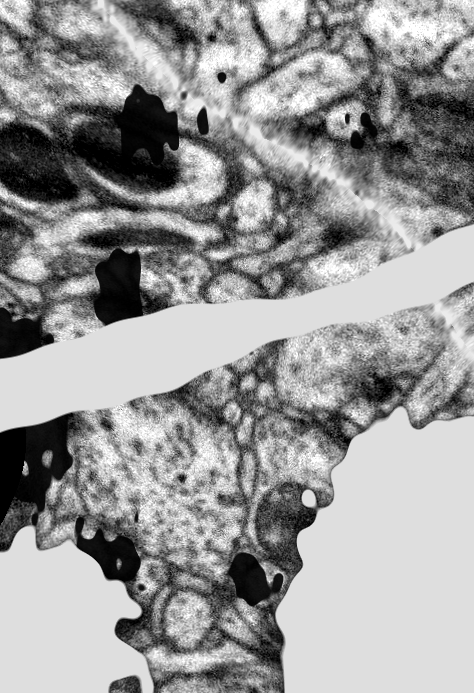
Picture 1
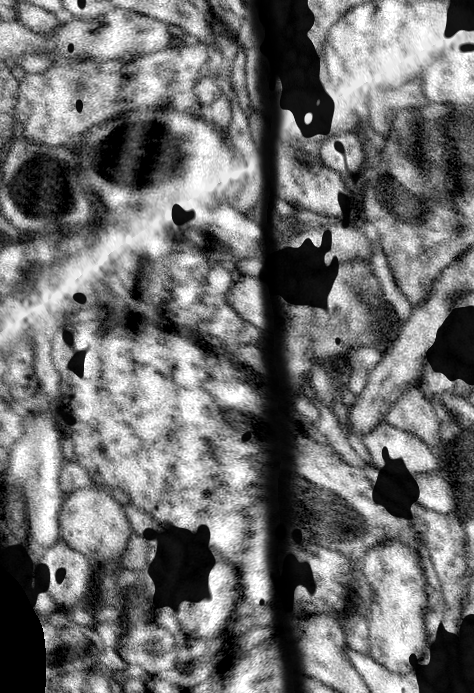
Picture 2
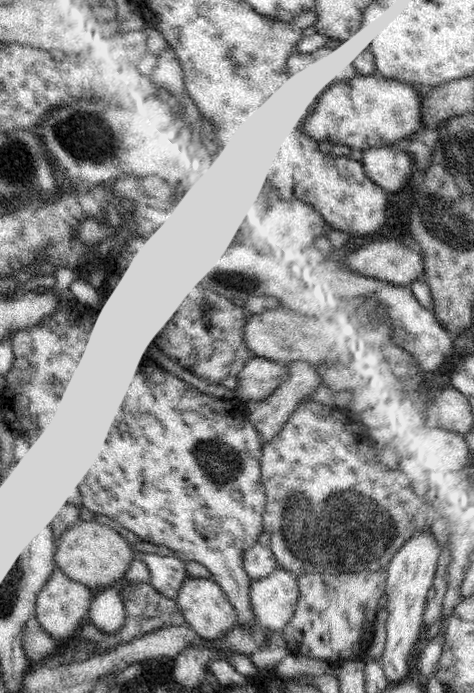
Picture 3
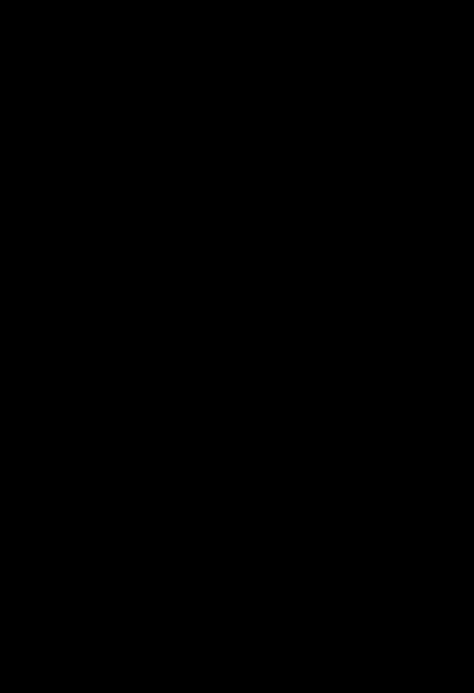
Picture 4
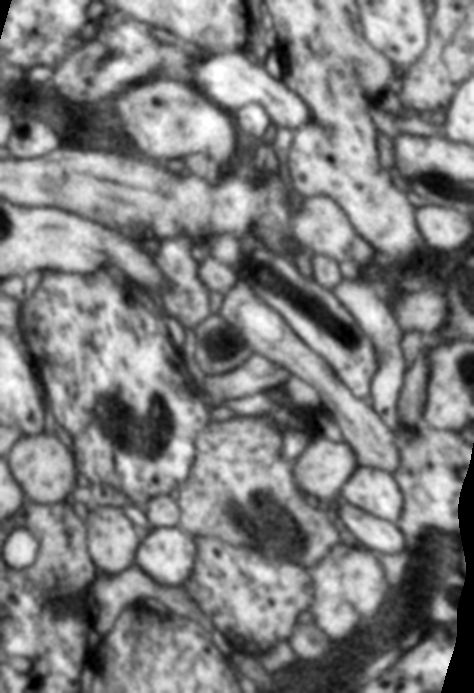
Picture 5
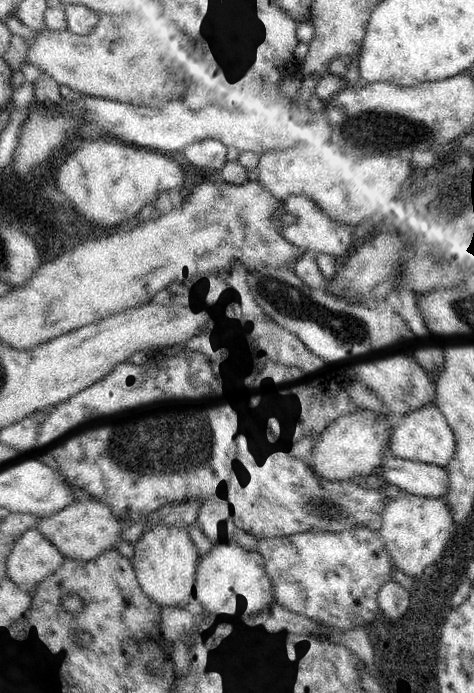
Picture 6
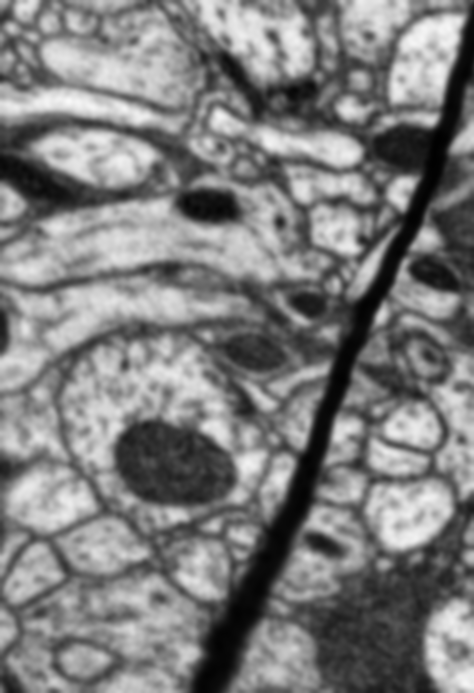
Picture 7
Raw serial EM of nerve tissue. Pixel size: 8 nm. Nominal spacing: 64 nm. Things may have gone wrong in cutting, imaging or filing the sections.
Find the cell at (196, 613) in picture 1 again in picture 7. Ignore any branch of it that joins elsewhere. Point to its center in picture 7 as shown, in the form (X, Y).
(200, 567)

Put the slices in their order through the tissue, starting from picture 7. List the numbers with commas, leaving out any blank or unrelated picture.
7, 6, 5, 3, 2, 1

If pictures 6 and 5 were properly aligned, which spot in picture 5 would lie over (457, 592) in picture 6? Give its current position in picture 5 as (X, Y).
(395, 650)

